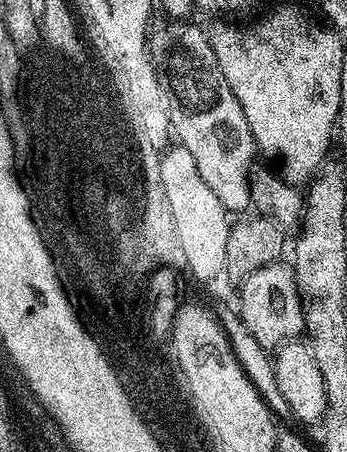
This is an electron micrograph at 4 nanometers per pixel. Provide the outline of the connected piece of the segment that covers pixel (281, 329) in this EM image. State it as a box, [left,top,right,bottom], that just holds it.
[237,261,304,349]

